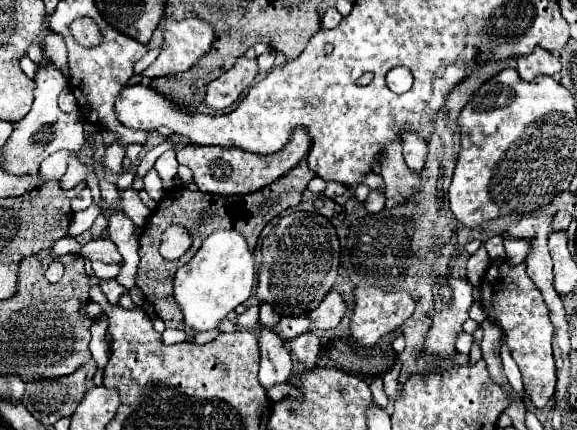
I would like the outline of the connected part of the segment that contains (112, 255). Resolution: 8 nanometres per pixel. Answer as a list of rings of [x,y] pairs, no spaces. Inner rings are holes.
[[[109,238],[91,240],[83,247],[83,255],[91,261],[103,261],[103,263],[121,261],[116,245]]]

